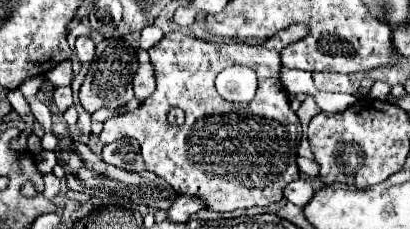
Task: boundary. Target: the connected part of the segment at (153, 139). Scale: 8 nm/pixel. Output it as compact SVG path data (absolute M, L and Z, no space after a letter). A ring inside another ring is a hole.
M305 24L289 26L275 36L271 36L265 44L249 46L243 42L227 42L215 44L207 40L199 40L195 36L183 32L169 32L149 48L149 58L157 78L157 90L143 102L139 108L127 116L109 118L99 134L103 144L115 142L123 138L135 138L141 144L141 154L147 164L147 170L165 178L173 190L181 194L197 194L207 200L209 210L225 212L237 208L253 208L253 206L269 206L283 198L283 188L299 178L297 168L297 114L289 106L289 96L283 90L277 72L281 68L281 50L301 38L305 38L309 28ZM225 66L249 66L257 72L259 88L251 102L247 104L231 104L223 100L215 90L215 74L219 74ZM171 108L181 108L185 112L183 126L167 126L167 114Z

